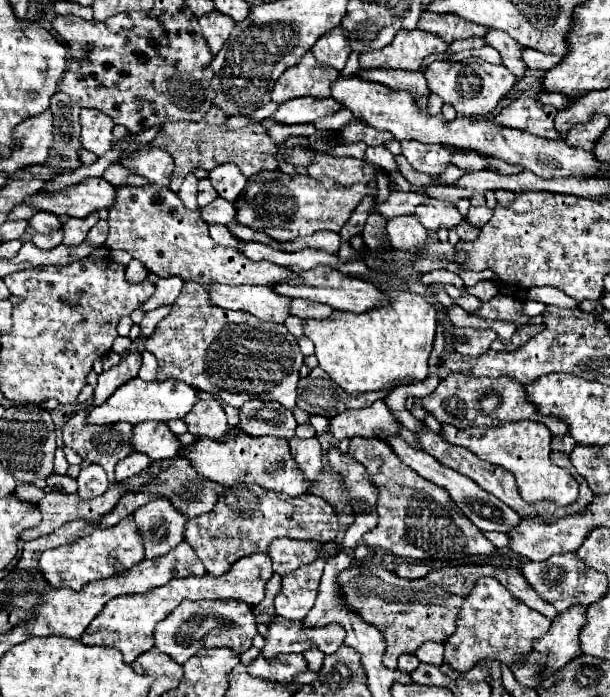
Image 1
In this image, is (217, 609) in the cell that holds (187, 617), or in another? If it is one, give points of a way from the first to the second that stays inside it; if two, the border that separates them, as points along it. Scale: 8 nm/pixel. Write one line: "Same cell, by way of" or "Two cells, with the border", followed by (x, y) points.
Same cell, by way of (198, 610)

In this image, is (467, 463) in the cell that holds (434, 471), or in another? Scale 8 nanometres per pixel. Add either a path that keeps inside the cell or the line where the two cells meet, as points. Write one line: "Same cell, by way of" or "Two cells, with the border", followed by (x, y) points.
Two cells, with the border (421, 450), (431, 454), (440, 464), (446, 465), (448, 468), (468, 476), (468, 478), (472, 478), (486, 492), (493, 494)

